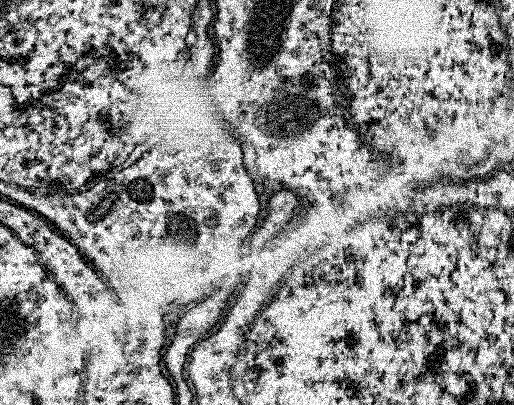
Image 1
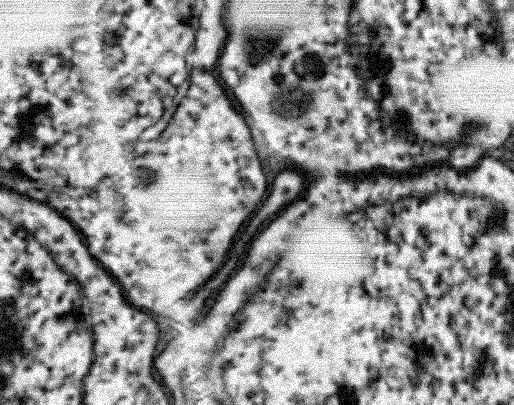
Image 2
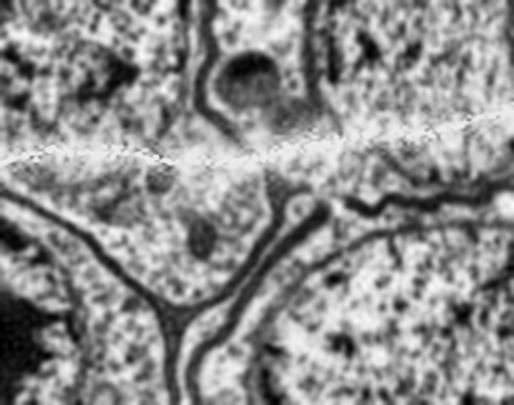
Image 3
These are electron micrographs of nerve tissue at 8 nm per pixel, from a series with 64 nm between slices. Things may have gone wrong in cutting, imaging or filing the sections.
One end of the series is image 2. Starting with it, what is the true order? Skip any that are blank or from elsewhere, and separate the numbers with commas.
2, 1, 3

